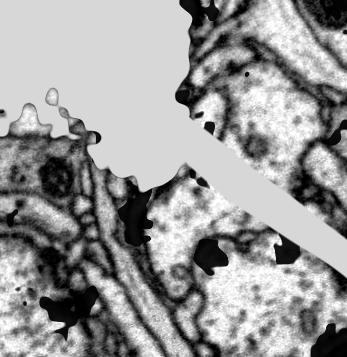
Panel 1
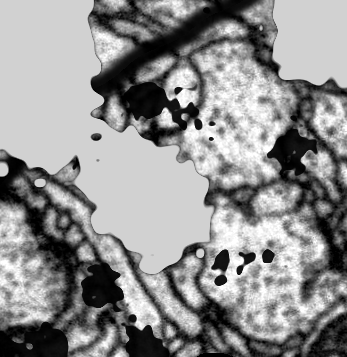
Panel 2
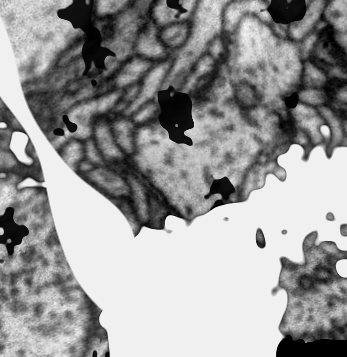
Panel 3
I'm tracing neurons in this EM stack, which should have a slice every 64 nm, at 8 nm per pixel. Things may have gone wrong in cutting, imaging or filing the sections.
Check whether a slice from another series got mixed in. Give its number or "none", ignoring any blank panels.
none

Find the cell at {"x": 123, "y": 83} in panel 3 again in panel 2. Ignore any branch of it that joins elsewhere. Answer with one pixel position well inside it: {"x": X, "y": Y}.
{"x": 157, "y": 66}

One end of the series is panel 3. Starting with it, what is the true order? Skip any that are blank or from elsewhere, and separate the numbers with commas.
3, 1, 2

